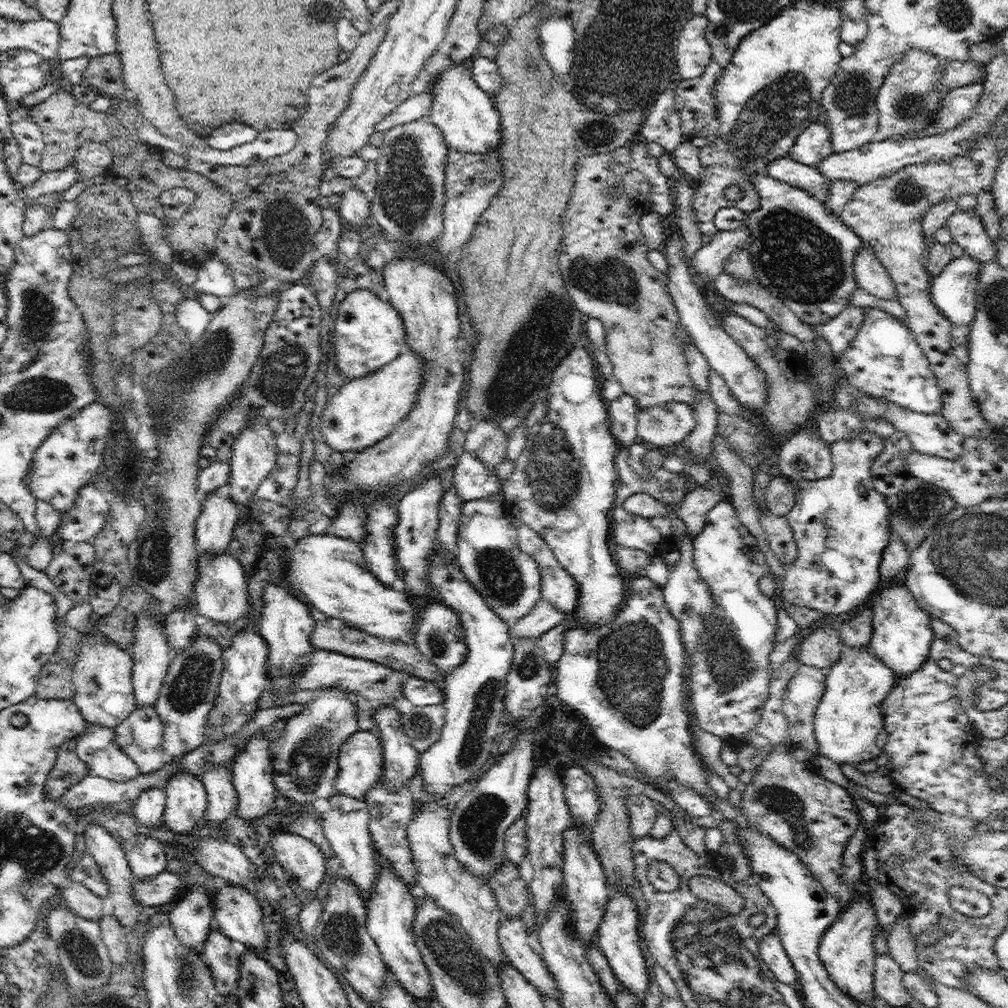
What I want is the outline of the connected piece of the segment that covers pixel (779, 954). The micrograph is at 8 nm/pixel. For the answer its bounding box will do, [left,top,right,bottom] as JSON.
[758,931,798,987]

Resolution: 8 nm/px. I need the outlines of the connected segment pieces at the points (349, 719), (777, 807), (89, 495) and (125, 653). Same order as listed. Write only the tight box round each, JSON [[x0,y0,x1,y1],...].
[[270,688,359,806],[742,760,861,908],[56,484,110,542],[74,627,136,728]]

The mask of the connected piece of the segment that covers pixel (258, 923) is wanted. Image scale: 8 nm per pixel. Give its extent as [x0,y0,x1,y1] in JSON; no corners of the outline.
[213,881,266,956]

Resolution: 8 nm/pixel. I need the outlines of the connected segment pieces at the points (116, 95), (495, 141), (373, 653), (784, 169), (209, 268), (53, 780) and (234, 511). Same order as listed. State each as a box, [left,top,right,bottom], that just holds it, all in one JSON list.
[[83,52,126,101],[428,61,502,154],[310,617,441,683],[766,156,831,196],[191,255,237,297],[45,737,90,800],[196,492,243,554]]

